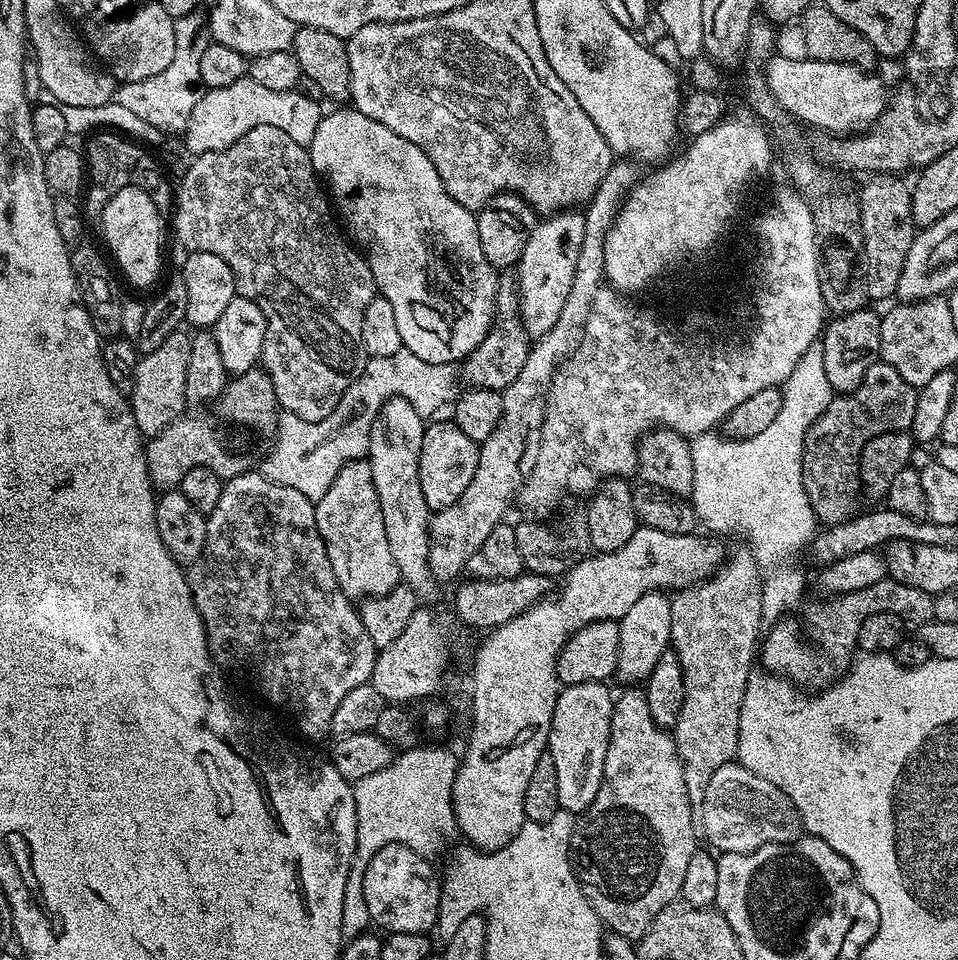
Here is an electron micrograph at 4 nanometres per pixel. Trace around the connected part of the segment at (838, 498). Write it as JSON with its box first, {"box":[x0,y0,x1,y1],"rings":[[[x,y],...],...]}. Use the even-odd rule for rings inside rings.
{"box":[802,362,917,525],"rings":[[[877,362],[866,370],[866,378],[856,387],[855,392],[833,395],[830,406],[808,427],[808,434],[804,437],[804,457],[802,458],[802,482],[806,494],[810,498],[810,506],[814,510],[817,521],[821,525],[840,524],[857,515],[856,495],[862,492],[860,483],[860,455],[870,442],[870,438],[878,438],[878,434],[887,432],[903,432],[911,429],[916,405],[917,389],[912,387],[894,366]]]}

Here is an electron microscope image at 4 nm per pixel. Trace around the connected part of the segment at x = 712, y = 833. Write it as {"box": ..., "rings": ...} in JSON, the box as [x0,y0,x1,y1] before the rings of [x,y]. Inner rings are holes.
{"box":[698,762,802,853],"rings":[[[738,762],[718,766],[706,786],[706,798],[702,798],[702,810],[698,813],[702,836],[713,844],[717,853],[753,852],[763,844],[790,844],[802,832],[798,810],[766,778],[758,778],[746,766]],[[704,827],[704,828],[703,828]],[[716,848],[717,849],[716,849]]]}

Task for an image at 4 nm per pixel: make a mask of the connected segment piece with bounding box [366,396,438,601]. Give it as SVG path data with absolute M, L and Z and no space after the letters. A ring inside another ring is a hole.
M392 396L382 406L380 413L373 421L370 430L369 448L366 455L370 474L374 474L374 490L378 490L378 506L382 506L382 526L386 526L386 542L390 546L390 554L400 571L401 581L414 590L414 594L421 600L432 600L436 596L438 581L430 570L430 510L426 506L426 498L422 498L422 486L418 466L422 454L422 438L426 427L425 417L420 416L414 406L402 397Z

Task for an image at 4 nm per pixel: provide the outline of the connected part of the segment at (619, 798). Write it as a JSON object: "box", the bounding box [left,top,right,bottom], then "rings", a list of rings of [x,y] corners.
{"box":[570,686,698,942],"rings":[[[628,686],[624,693],[615,697],[612,706],[612,725],[610,726],[610,742],[606,750],[606,766],[604,767],[604,777],[602,786],[598,786],[598,794],[594,794],[594,802],[586,811],[579,813],[572,829],[572,847],[570,855],[574,861],[574,876],[578,881],[584,896],[590,902],[590,906],[596,911],[596,917],[600,919],[601,925],[605,929],[618,933],[630,941],[638,942],[650,930],[650,922],[666,906],[677,903],[680,891],[682,890],[682,878],[686,875],[686,865],[690,862],[690,854],[698,851],[696,836],[698,840],[698,828],[694,823],[694,813],[688,795],[686,794],[686,778],[682,770],[680,755],[676,749],[676,741],[671,731],[659,728],[650,718],[650,706],[646,706],[646,698],[643,691],[636,686]]]}

